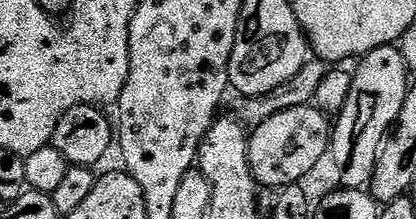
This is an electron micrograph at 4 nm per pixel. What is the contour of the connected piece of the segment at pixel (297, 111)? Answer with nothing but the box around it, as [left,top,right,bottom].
[248,103,331,191]

